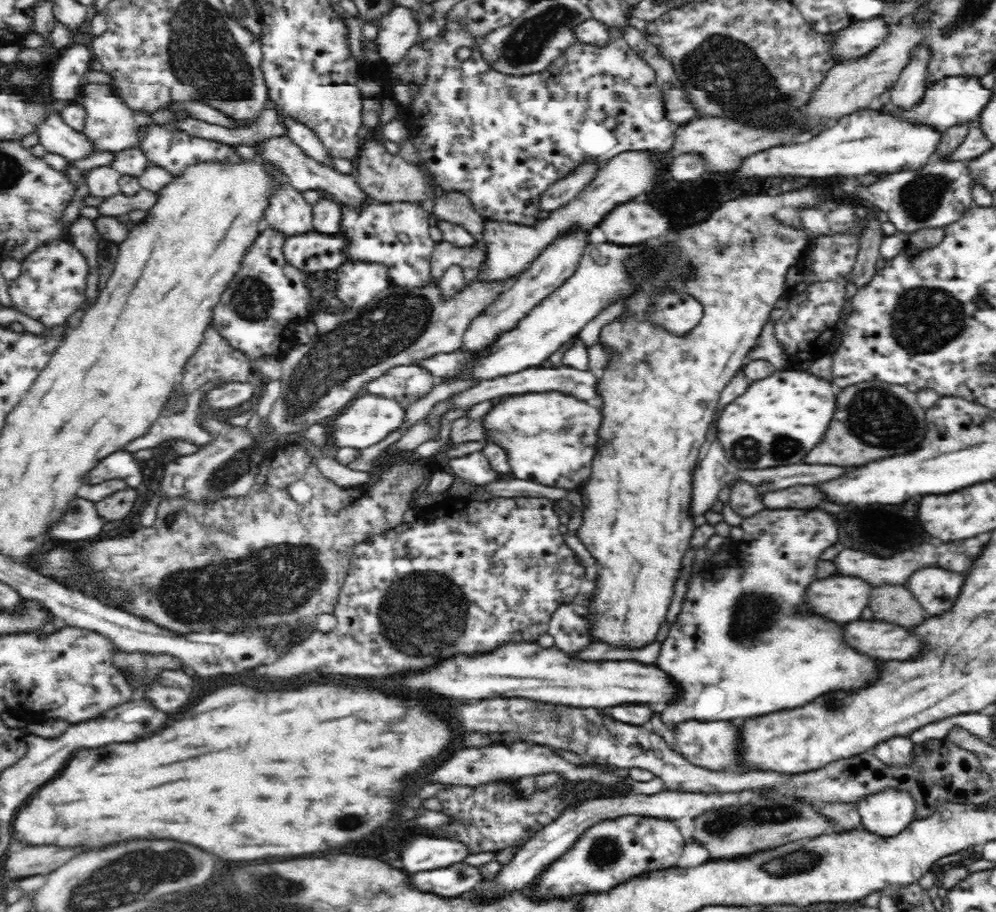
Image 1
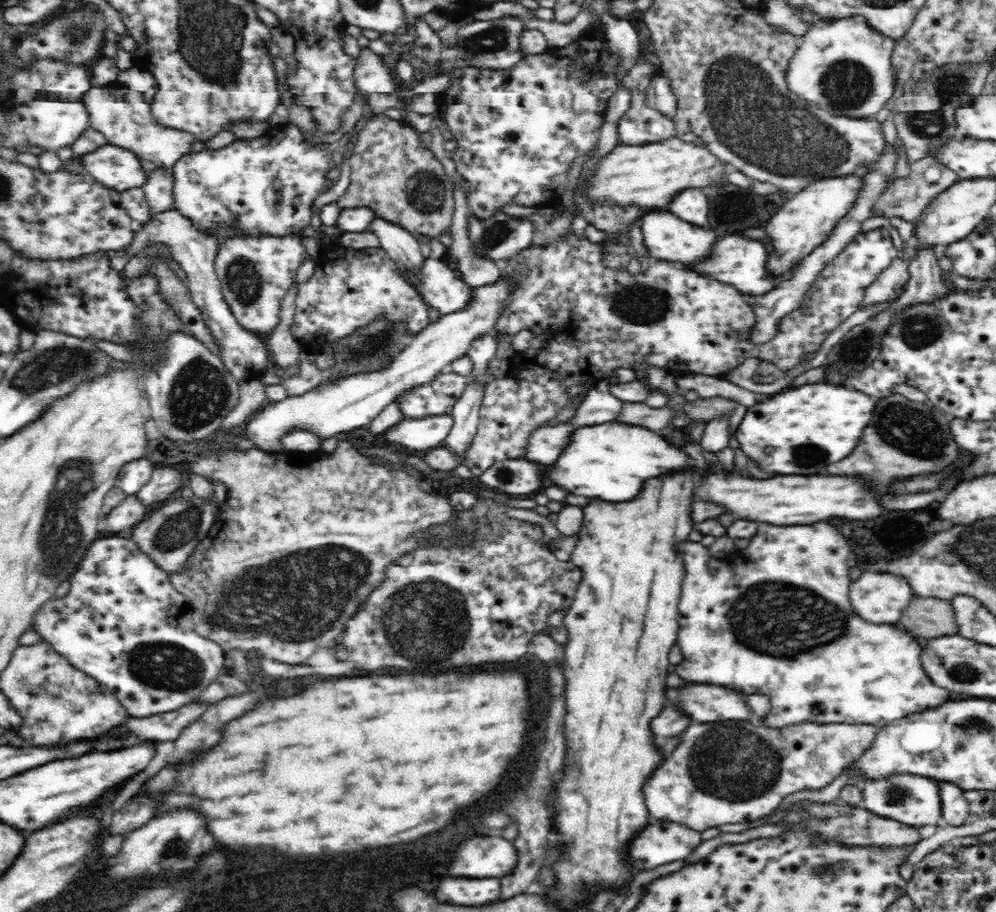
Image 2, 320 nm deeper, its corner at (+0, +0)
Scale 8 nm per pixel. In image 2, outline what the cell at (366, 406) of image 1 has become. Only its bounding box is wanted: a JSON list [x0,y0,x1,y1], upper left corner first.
[381,414,452,451]

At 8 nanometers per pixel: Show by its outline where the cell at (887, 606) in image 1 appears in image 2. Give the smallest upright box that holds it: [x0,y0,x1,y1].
[900,596,957,638]

